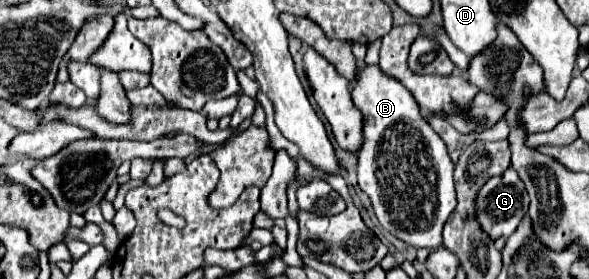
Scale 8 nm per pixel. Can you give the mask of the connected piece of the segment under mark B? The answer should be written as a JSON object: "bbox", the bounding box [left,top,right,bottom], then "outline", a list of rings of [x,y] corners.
{"bbox":[352,66,456,250],"outline":[[[360,66],[358,78],[354,82],[352,100],[364,116],[364,144],[358,152],[358,186],[368,194],[376,218],[392,236],[414,246],[436,250],[442,246],[442,228],[456,208],[454,190],[454,164],[446,152],[442,138],[432,130],[432,126],[422,118],[418,104],[412,94],[398,80],[386,78],[378,66]]]}

